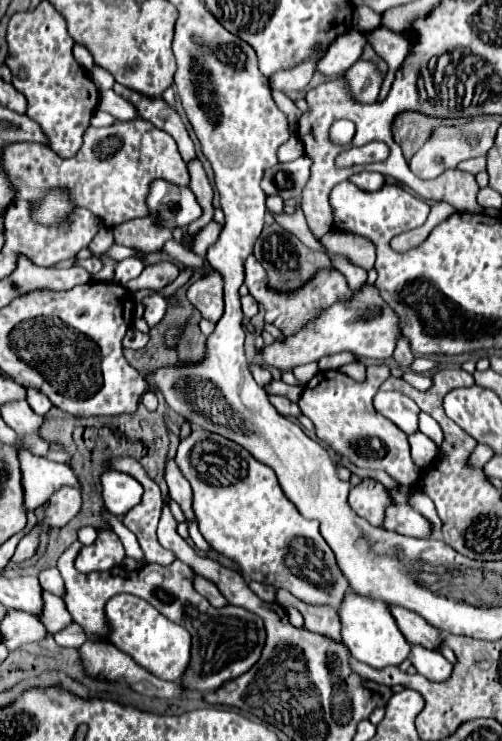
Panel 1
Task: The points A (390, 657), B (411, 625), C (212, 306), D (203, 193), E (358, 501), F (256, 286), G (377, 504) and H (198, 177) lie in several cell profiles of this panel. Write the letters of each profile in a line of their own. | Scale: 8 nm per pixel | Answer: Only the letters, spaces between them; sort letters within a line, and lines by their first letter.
A
B
C
D H
E G
F

